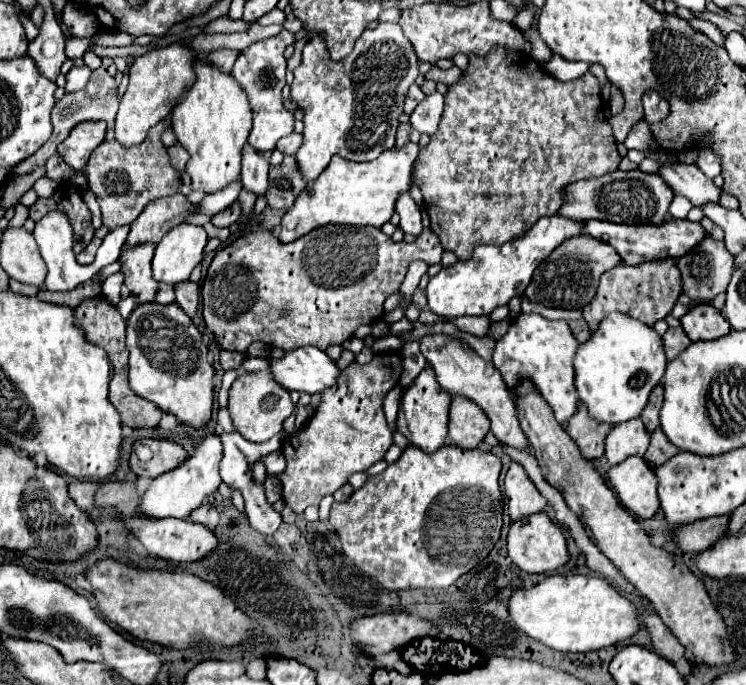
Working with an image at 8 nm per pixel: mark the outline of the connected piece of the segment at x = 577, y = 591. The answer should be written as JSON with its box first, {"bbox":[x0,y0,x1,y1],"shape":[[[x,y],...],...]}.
{"bbox":[506,575,638,653],"shape":[[[548,575],[530,589],[512,589],[506,607],[524,635],[564,653],[596,651],[638,631],[636,607],[602,577]]]}

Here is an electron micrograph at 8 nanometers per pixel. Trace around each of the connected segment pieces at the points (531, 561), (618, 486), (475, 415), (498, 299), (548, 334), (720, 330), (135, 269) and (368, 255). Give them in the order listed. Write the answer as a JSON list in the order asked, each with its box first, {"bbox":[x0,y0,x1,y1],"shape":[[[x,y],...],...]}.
[{"bbox":[508,511,570,573],"shape":[[[540,511],[538,515],[530,515],[530,519],[522,519],[522,523],[512,523],[508,531],[508,555],[510,559],[528,573],[546,573],[562,567],[570,555],[566,549],[566,539],[556,523]]]},{"bbox":[608,457,660,519],"shape":[[[630,457],[618,465],[612,465],[608,469],[608,481],[622,507],[636,517],[650,519],[658,511],[660,503],[656,495],[656,475],[642,457]]]},{"bbox":[448,395,490,449],"shape":[[[454,395],[450,403],[448,441],[462,449],[474,449],[488,431],[490,421],[486,419],[486,413],[474,401]]]},{"bbox":[426,215,582,319],"shape":[[[552,215],[538,219],[530,227],[530,231],[526,231],[526,235],[512,239],[510,243],[480,245],[470,259],[444,267],[438,275],[430,277],[430,283],[426,287],[428,309],[444,319],[462,315],[490,315],[496,307],[506,305],[516,295],[522,295],[538,263],[546,259],[552,249],[558,247],[564,239],[570,239],[574,235],[582,235],[582,223]]]},{"bbox":[494,313,578,425],"shape":[[[520,313],[510,325],[508,333],[496,341],[494,367],[502,373],[502,379],[510,391],[514,391],[516,385],[524,379],[532,381],[544,401],[552,407],[556,421],[564,425],[578,407],[572,367],[572,357],[576,349],[578,341],[572,337],[566,321],[550,321],[538,313]]]},{"bbox":[680,303,730,341],"shape":[[[710,303],[694,305],[682,319],[680,319],[686,335],[692,341],[698,339],[718,339],[730,331],[730,323],[724,319],[722,311]]]},{"bbox":[120,243,158,303],"shape":[[[142,243],[142,247],[124,247],[120,253],[120,265],[124,283],[130,289],[130,293],[138,295],[138,303],[154,301],[158,281],[152,277],[152,255],[154,255],[156,243]]]},{"bbox":[200,225,442,353],"shape":[[[324,225],[288,245],[282,245],[272,231],[254,231],[216,251],[200,291],[202,317],[206,329],[214,333],[220,347],[228,351],[244,353],[254,341],[262,341],[282,351],[294,351],[304,345],[314,345],[324,351],[328,345],[350,339],[360,325],[374,323],[382,317],[386,297],[398,291],[412,261],[422,259],[428,265],[434,265],[440,263],[442,253],[440,239],[428,227],[414,243],[394,243],[380,229],[370,225]]]}]

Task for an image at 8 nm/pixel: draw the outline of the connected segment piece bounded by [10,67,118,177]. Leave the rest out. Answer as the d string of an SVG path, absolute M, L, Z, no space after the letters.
M98 67L92 71L92 77L88 81L88 85L76 93L66 93L60 101L56 101L54 111L52 111L52 137L44 143L42 149L38 149L30 159L24 159L22 163L18 163L18 167L10 169L10 177L18 177L18 175L26 175L32 173L38 167L44 167L48 157L52 157L56 153L56 147L68 137L68 133L74 129L74 125L82 123L82 121L96 121L96 119L104 119L104 121L114 121L118 111L118 93L116 93L116 81L114 77L104 69Z

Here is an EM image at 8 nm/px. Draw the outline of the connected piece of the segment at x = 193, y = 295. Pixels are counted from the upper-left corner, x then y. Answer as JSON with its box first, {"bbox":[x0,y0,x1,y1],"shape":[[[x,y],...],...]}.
{"bbox":[174,281,200,317],"shape":[[[186,281],[186,283],[180,283],[178,287],[174,287],[174,293],[176,293],[176,303],[184,309],[184,313],[194,317],[198,311],[198,301],[200,301],[198,285],[192,281]]]}

